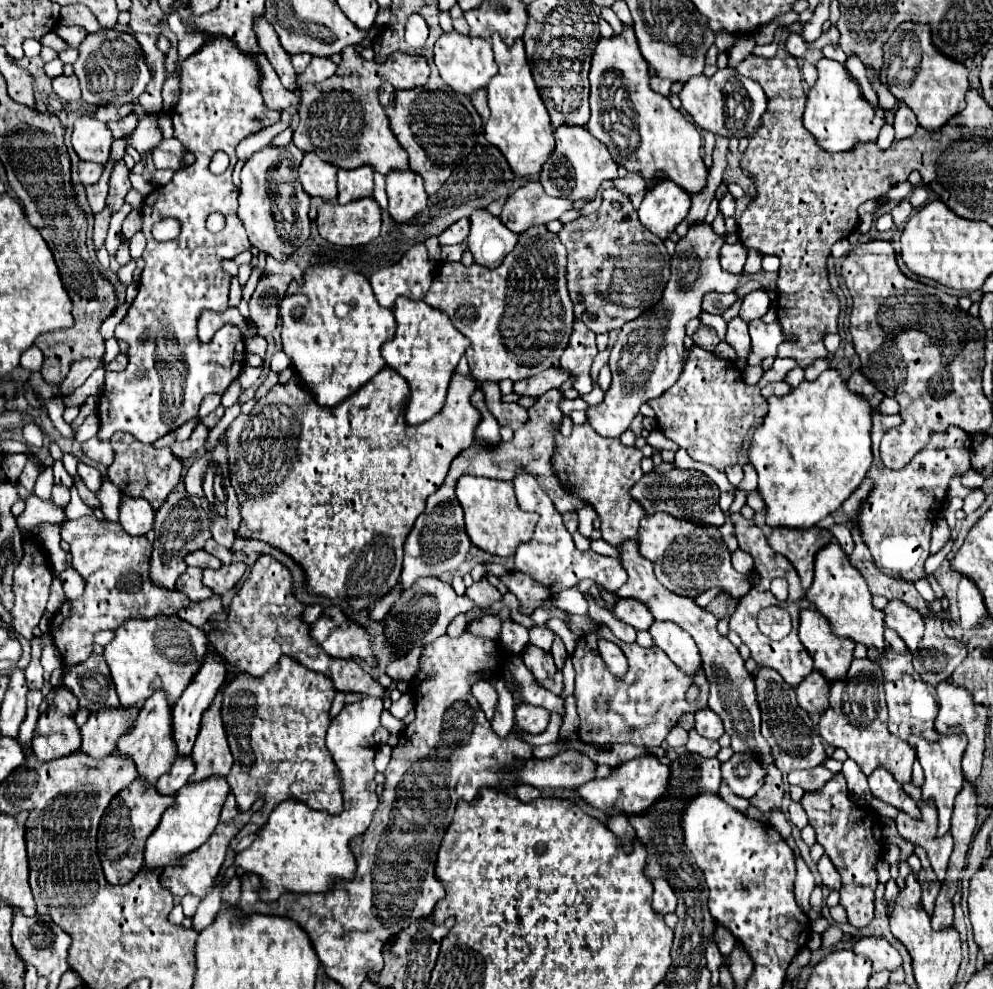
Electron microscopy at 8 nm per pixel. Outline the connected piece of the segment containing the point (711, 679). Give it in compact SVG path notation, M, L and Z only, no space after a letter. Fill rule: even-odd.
M628 539L628 543L624 543L624 547L620 547L620 557L618 559L620 559L620 563L624 563L624 569L628 573L628 581L618 591L618 595L644 601L648 605L648 609L652 611L654 619L676 623L680 629L688 631L692 635L692 639L696 641L696 645L700 649L700 655L702 655L706 679L710 683L708 707L724 721L724 729L732 737L732 749L736 753L748 753L752 749L760 757L760 763L766 767L766 771L768 771L766 781L764 781L762 789L750 799L750 803L760 807L764 813L770 813L772 807L782 805L782 797L784 797L782 773L776 771L774 757L772 757L772 753L768 749L766 739L760 733L760 707L756 703L756 685L754 685L752 673L748 673L746 667L744 667L744 659L740 657L738 649L726 637L722 637L718 633L718 629L716 629L718 621L716 621L716 617L712 613L708 613L706 609L698 607L694 603L694 599L680 597L680 595L668 591L656 579L652 563L648 563L648 559L640 557L638 543L632 543L632 539Z

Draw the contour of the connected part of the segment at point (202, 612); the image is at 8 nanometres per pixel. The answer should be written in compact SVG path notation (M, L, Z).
M212 595L206 601L190 603L186 609L182 609L178 613L178 617L184 619L184 621L188 621L188 623L192 623L192 625L196 625L196 627L202 627L208 621L208 617L214 615L214 613L220 613L220 609L222 609L220 597L218 595Z

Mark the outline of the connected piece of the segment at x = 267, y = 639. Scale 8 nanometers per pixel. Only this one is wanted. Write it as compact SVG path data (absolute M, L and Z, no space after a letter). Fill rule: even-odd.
M264 555L256 561L242 589L232 599L226 621L214 625L214 633L208 637L214 649L220 651L220 655L224 655L232 667L238 667L250 675L264 675L282 655L288 655L298 659L300 665L324 673L328 679L332 679L334 689L340 693L362 693L364 697L384 699L386 689L374 677L366 675L356 661L332 659L320 645L316 645L308 633L308 625L302 621L302 611L304 605L292 595L292 579L288 569Z

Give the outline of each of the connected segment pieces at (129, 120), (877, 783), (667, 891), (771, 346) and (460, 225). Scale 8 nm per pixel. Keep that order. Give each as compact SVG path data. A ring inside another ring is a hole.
M132 111L132 115L126 115L126 117L120 119L120 121L108 123L108 129L112 131L114 139L122 139L122 137L132 135L132 131L136 129L136 125L138 125L138 115Z
M876 769L870 777L868 777L868 783L870 783L870 791L876 799L884 801L886 805L892 805L896 807L898 811L904 811L908 815L912 815L914 819L920 819L920 809L918 805L902 791L900 783L886 771L886 769Z
M654 879L654 901L652 901L652 909L660 915L672 913L676 909L676 895L672 891L672 887L668 885L666 879Z
M762 321L750 323L750 337L752 337L752 353L750 353L750 365L758 365L764 357L776 357L776 349L780 343L788 341L778 321L772 325L766 325Z
M460 219L460 221L456 221L454 225L450 225L450 227L438 237L438 241L440 241L440 245L458 245L458 243L466 241L468 231L470 231L468 219Z

